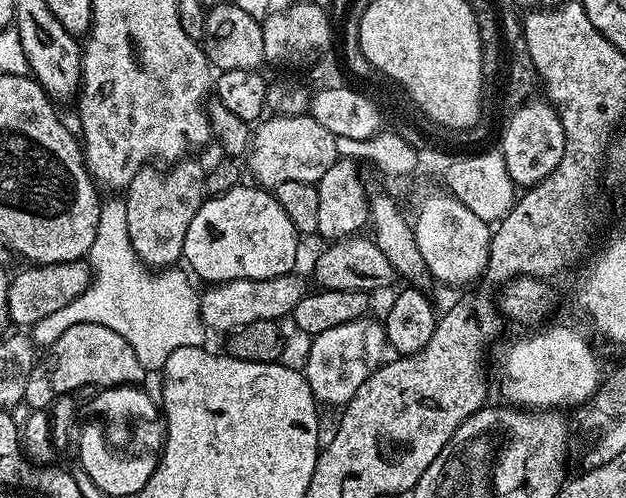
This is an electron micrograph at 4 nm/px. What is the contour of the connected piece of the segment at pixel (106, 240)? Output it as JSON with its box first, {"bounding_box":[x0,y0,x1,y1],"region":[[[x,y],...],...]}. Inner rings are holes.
{"bounding_box":[30,196,205,372],"region":[[[108,196],[101,201],[98,232],[94,232],[94,244],[86,255],[86,261],[89,267],[104,267],[93,273],[92,282],[82,296],[70,300],[66,308],[58,308],[58,312],[45,316],[38,320],[38,324],[31,326],[30,337],[37,347],[47,348],[54,344],[54,340],[58,340],[66,328],[74,328],[74,324],[102,324],[118,332],[118,336],[122,336],[122,340],[134,348],[134,356],[138,356],[145,371],[160,372],[170,352],[178,352],[178,348],[187,346],[205,345],[200,294],[192,287],[193,279],[180,268],[164,268],[149,273],[130,244],[123,197]]]}

